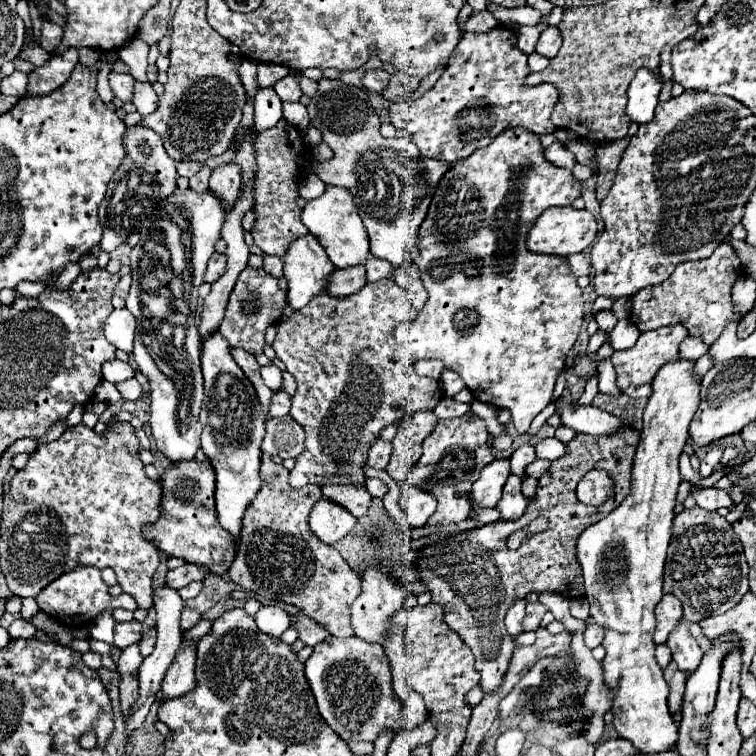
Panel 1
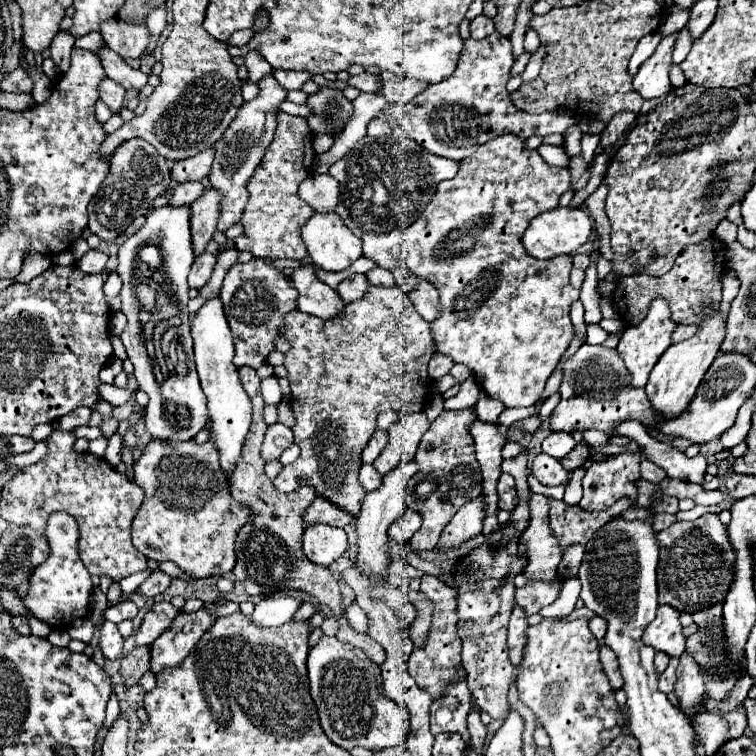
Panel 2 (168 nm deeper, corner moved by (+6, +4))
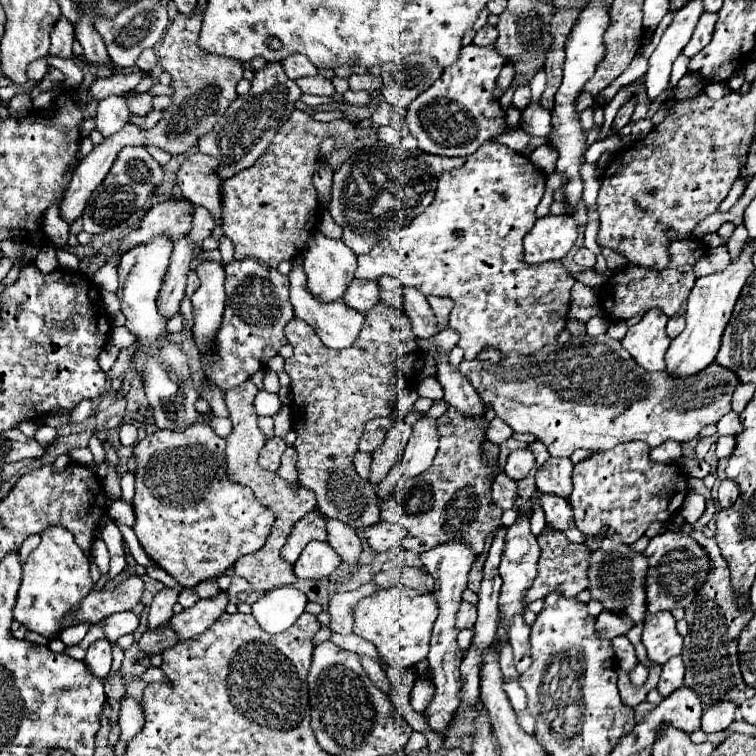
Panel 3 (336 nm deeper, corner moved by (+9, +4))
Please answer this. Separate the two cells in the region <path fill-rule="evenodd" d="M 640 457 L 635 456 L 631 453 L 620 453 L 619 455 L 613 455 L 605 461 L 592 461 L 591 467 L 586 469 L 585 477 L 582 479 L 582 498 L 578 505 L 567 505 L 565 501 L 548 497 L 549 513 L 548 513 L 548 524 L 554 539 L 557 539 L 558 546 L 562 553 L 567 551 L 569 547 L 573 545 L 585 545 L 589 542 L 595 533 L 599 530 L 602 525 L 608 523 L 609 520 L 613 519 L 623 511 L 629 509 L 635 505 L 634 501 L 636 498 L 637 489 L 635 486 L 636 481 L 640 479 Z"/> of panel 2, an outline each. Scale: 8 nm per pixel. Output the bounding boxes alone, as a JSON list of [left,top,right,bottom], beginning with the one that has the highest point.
[[581,453,640,511],[548,497,635,553]]

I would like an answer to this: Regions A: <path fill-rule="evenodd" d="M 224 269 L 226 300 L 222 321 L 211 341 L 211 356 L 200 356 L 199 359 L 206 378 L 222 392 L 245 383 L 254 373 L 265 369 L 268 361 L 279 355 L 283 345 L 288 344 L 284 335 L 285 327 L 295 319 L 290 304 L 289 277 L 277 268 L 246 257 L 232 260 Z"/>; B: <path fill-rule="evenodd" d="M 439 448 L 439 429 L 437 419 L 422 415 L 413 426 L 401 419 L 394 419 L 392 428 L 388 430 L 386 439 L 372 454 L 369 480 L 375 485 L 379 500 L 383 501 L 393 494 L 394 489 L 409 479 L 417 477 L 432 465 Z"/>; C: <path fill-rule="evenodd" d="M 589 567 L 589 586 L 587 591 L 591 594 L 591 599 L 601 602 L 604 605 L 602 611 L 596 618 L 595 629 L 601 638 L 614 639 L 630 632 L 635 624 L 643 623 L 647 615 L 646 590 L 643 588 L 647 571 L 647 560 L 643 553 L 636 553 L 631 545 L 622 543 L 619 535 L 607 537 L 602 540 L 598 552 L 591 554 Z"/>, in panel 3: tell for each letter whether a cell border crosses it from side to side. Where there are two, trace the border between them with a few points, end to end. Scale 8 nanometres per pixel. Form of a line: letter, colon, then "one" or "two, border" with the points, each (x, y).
A: one
B: two, border (412, 426), (411, 434), (400, 460), (377, 486)
C: two, border (604, 608), (628, 616), (634, 624)

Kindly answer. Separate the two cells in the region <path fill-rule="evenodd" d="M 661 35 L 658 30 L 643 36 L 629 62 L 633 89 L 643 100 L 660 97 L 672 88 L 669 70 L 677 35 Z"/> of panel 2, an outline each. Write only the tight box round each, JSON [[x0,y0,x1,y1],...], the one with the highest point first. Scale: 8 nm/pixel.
[[628,30,662,75],[632,34,676,100]]

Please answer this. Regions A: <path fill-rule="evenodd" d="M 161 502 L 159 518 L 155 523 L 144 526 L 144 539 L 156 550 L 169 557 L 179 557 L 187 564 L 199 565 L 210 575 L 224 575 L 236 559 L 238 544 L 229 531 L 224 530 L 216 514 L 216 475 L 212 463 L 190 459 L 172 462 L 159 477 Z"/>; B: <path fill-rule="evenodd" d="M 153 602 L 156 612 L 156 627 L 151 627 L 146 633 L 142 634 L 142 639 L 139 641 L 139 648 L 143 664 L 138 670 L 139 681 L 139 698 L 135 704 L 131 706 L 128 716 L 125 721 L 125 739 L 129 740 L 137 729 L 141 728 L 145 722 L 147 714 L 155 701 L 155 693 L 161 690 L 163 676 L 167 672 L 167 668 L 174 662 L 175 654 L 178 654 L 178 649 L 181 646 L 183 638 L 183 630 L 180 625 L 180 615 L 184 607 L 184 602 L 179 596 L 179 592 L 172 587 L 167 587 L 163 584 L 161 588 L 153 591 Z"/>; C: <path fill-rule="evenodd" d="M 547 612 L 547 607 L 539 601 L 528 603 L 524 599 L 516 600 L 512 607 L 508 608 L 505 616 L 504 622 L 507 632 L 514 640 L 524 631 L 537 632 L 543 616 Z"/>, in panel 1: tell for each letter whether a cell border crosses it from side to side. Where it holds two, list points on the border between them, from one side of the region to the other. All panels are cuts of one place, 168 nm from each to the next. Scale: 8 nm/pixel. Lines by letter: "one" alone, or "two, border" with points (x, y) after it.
A: one
B: two, border (156, 627), (154, 648), (143, 657)
C: two, border (527, 602), (522, 621), (524, 630)

